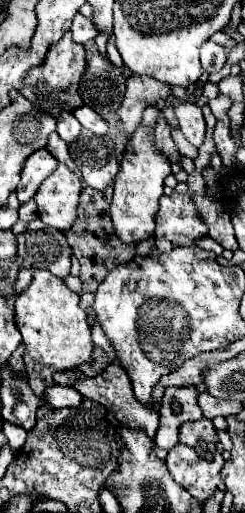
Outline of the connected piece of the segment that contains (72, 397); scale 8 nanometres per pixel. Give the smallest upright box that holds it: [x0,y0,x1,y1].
[45,385,83,409]

